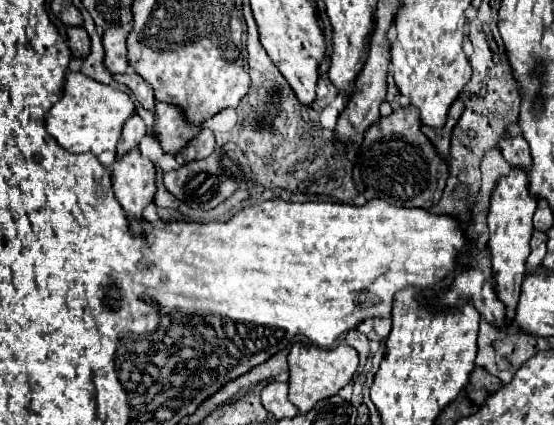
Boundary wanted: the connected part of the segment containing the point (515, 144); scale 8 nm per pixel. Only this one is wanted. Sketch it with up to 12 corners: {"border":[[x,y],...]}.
{"border":[[523,135],[501,137],[509,165],[529,169],[531,155]]}

